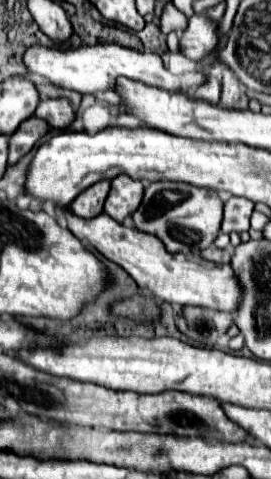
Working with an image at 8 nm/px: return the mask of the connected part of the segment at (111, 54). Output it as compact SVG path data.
M105 43L105 45L81 45L77 49L69 47L69 45L53 45L53 47L41 47L41 45L33 45L25 51L23 57L27 69L31 73L43 75L47 79L51 79L53 83L57 83L59 87L65 89L73 89L79 93L103 93L103 91L113 91L117 85L119 77L127 77L131 81L141 81L145 85L151 87L159 87L165 89L169 93L187 93L191 87L195 85L203 85L207 81L207 77L203 73L183 73L183 75L173 75L165 69L163 61L159 55L155 53L139 53L135 49L117 45L117 43Z

